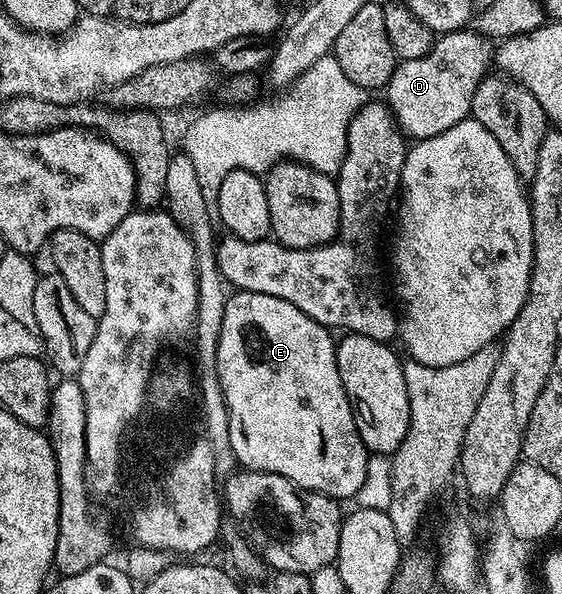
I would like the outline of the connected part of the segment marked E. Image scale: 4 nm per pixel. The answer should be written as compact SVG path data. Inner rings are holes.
M234 292L223 311L216 375L226 399L230 447L238 466L283 475L301 489L315 489L334 499L353 499L363 485L370 454L361 442L353 418L353 402L345 394L332 335L326 326L299 311L299 307L275 295Z

